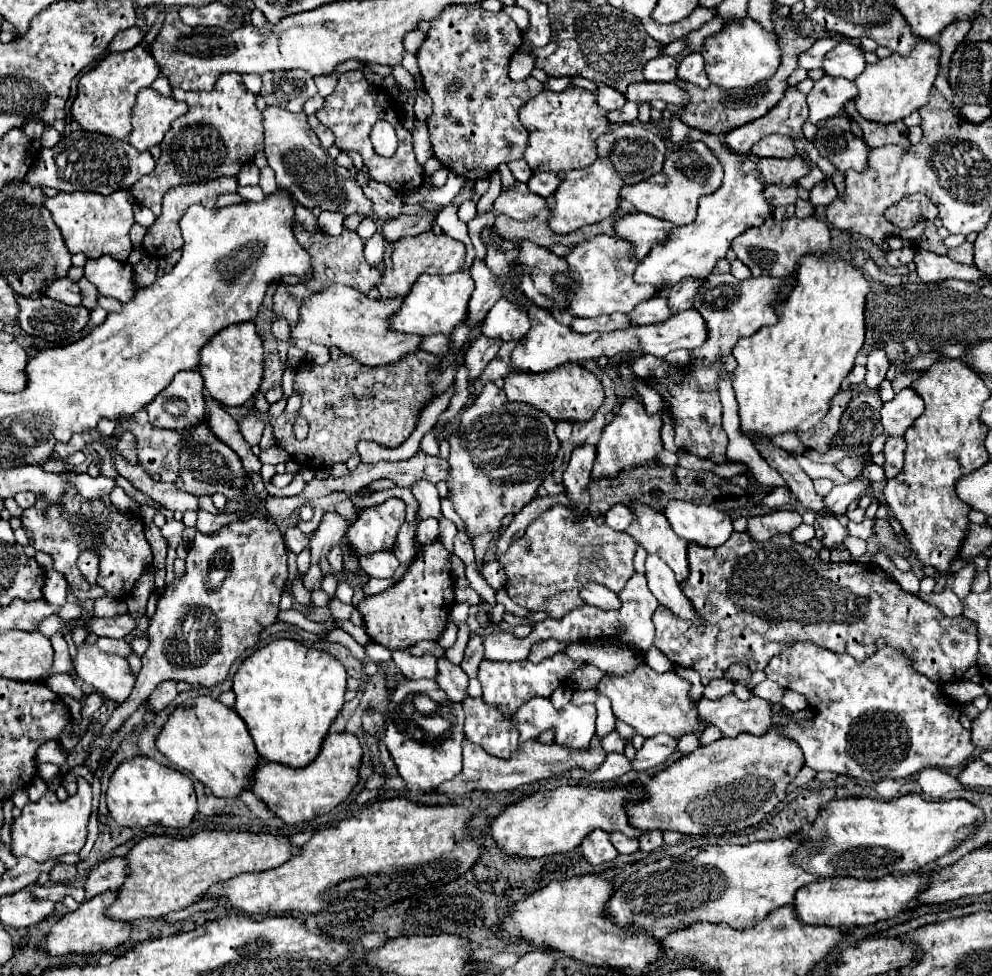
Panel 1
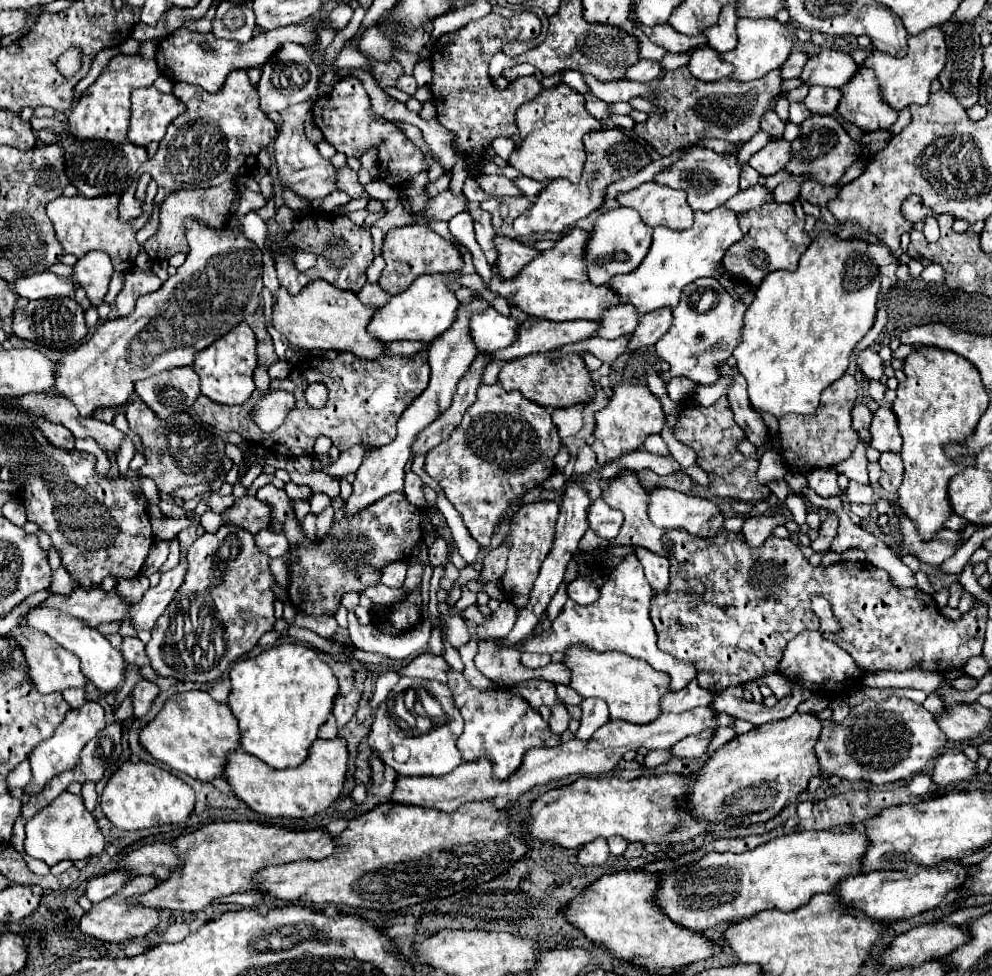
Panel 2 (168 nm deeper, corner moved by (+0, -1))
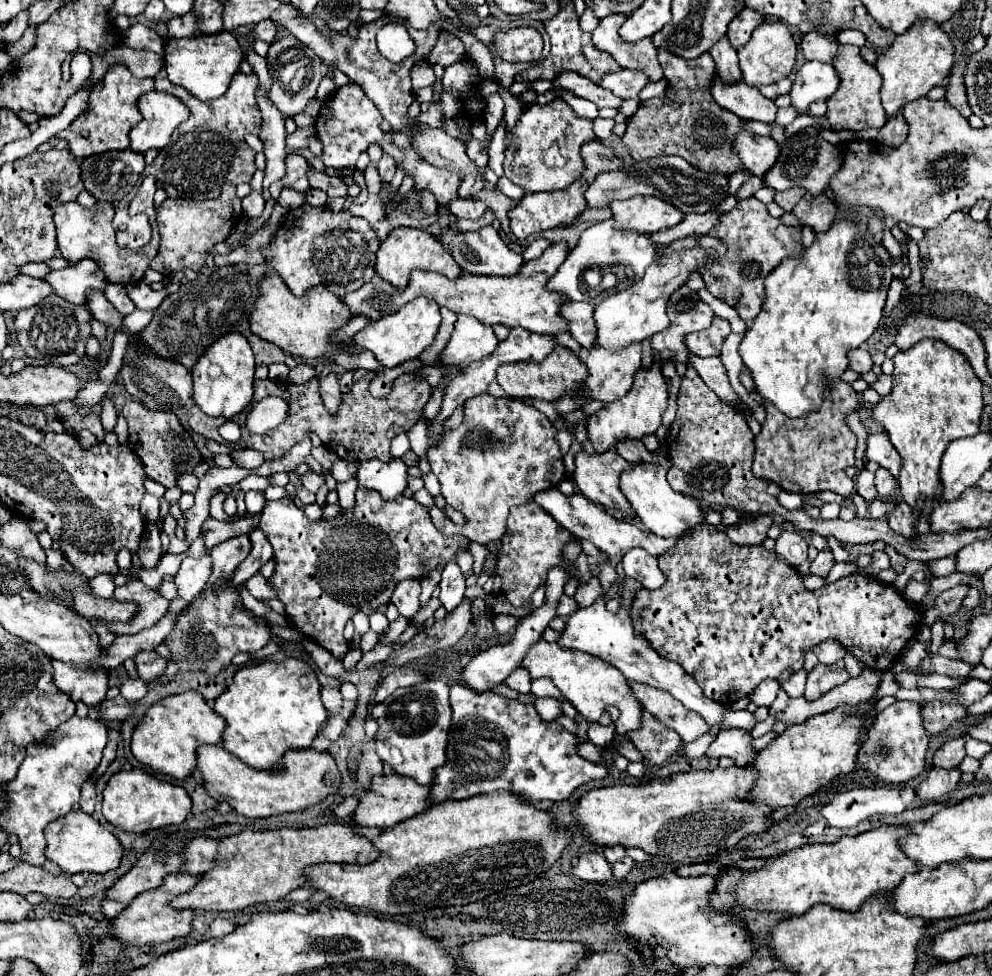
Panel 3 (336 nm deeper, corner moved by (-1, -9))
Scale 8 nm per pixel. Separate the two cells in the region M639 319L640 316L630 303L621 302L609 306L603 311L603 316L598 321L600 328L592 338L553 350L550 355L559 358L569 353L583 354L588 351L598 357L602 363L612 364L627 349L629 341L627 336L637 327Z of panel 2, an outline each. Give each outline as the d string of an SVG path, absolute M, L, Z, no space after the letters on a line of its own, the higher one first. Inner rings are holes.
M617 303L609 306L603 311L600 328L596 330L596 334L592 337L603 339L617 339L622 336L629 336L639 323L640 316L635 312L634 307L630 303Z
M626 336L618 337L617 339L603 339L592 337L584 339L584 341L578 343L571 343L569 346L564 346L553 350L550 355L559 358L560 356L568 355L569 353L583 354L584 352L590 352L595 357L598 357L602 363L612 364L617 360L617 357L627 349L627 342L629 338Z

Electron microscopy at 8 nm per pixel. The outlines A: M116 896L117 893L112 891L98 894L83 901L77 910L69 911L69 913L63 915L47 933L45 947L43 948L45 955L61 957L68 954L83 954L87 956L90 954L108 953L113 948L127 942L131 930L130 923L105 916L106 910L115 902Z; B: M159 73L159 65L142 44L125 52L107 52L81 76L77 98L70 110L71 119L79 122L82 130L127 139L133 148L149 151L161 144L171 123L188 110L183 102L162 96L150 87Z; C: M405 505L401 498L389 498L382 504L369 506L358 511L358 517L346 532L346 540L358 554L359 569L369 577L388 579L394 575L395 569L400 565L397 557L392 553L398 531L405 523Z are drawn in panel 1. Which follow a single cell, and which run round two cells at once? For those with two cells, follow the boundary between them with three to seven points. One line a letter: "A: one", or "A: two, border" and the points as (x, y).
A: one
B: two, border (149, 87), (143, 87), (136, 94), (132, 108), (131, 129), (127, 138)
C: two, border (390, 551), (382, 549), (358, 555)

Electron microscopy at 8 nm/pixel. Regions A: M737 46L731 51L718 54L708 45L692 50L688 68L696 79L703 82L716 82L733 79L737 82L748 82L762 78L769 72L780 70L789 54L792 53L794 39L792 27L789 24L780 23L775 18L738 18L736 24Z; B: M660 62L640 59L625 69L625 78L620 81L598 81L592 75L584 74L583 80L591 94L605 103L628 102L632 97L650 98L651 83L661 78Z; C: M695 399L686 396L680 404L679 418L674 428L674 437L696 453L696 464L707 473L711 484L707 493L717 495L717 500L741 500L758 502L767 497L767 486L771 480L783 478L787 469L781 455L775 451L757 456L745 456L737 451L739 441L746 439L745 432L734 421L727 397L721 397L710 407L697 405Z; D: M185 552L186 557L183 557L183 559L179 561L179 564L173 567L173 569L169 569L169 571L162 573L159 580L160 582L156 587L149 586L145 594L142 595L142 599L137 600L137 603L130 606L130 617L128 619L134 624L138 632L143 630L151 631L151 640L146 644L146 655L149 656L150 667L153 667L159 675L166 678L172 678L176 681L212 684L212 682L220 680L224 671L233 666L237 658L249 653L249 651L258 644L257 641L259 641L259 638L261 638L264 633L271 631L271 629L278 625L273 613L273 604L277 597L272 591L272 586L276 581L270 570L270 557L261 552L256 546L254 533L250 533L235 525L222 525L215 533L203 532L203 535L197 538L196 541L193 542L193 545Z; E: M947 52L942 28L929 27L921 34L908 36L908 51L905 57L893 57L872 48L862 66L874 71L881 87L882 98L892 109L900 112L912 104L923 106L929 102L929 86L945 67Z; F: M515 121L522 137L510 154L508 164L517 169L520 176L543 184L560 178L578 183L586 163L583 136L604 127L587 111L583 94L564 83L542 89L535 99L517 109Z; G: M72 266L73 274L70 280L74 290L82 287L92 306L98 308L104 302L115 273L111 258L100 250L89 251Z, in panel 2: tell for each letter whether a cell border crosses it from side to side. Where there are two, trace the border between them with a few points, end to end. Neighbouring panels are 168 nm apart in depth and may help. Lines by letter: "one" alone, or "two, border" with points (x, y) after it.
A: two, border (720, 54), (733, 68), (732, 78)
B: two, border (625, 79), (638, 81), (650, 85)
C: two, border (758, 457), (759, 463), (756, 476), (765, 484)
D: two, border (186, 557), (187, 569), (184, 578), (168, 605), (157, 617), (152, 630)
E: one
F: one
G: one

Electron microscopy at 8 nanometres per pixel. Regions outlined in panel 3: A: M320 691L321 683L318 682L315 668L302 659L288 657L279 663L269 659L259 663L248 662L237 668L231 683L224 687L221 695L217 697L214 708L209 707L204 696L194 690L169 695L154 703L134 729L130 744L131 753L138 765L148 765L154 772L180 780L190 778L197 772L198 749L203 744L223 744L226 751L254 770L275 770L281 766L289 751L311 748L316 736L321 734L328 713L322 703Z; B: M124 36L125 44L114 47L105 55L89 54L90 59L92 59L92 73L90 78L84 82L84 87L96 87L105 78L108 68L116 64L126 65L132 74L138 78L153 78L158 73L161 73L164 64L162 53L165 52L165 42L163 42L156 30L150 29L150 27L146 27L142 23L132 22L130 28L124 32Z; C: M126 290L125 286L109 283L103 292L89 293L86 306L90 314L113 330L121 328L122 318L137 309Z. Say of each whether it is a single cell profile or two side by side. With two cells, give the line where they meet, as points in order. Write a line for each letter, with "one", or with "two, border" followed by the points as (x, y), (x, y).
A: two, border (212, 708), (226, 723), (223, 730), (222, 743)
B: two, border (125, 44), (132, 48), (148, 49), (161, 53)
C: two, border (103, 292), (105, 298), (123, 317)

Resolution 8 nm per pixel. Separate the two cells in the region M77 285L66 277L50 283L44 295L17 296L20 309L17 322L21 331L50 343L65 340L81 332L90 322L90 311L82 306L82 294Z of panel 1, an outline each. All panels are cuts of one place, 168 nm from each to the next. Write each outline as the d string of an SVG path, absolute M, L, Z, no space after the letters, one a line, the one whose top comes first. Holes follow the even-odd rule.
M69 277L61 278L50 283L49 287L46 287L44 295L52 300L63 302L63 304L77 307L82 305L82 294L77 285Z
M46 295L17 296L17 302L21 331L50 343L81 332L90 322L90 311L85 306L69 306Z

